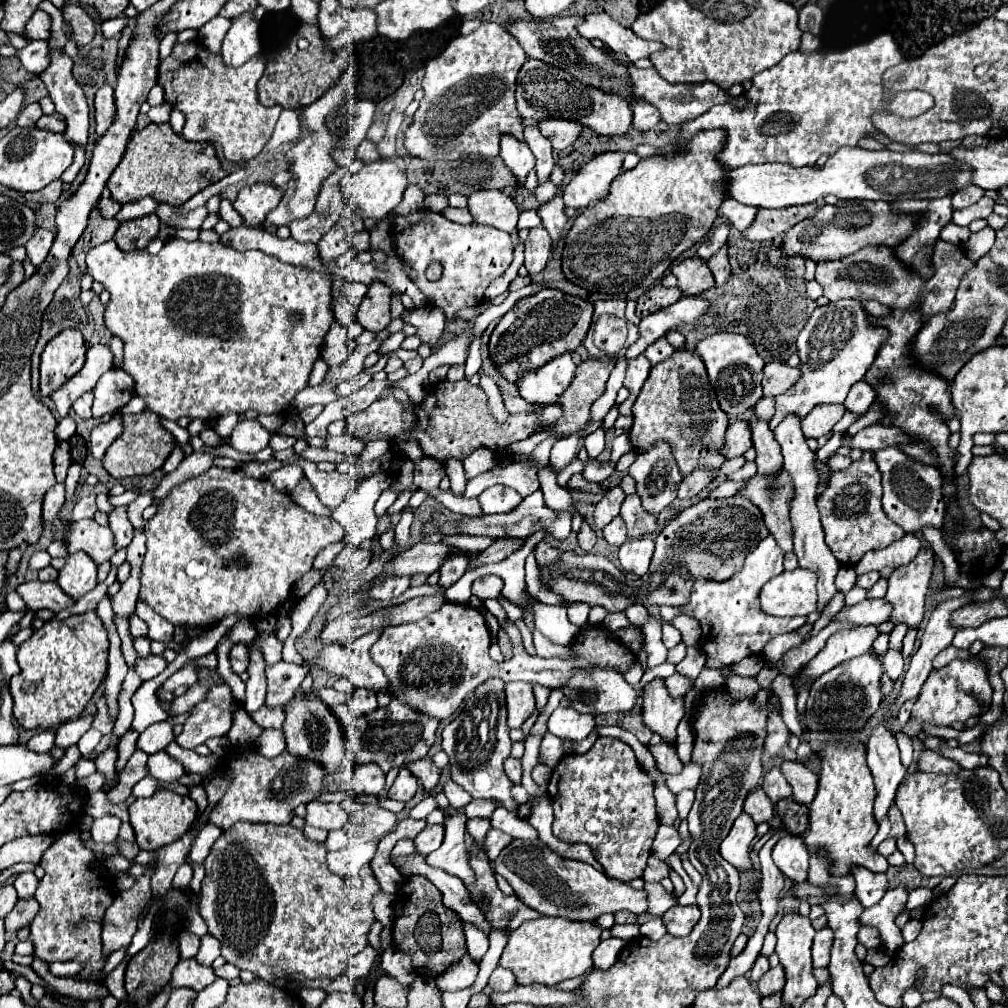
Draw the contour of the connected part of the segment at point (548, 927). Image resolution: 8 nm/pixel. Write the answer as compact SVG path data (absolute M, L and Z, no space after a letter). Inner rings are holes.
M546 918L524 922L508 936L508 946L500 956L500 966L514 972L518 984L556 986L562 980L582 976L592 966L592 952L600 944L600 926L592 922L570 922L566 918Z

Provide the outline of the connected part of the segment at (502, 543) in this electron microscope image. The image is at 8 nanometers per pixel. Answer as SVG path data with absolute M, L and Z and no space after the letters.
M496 540L488 550L482 552L480 560L478 562L470 562L470 568L476 568L476 566L482 566L486 562L498 562L498 560L504 560L508 558L512 552L516 552L522 544L520 542L512 542L512 540Z

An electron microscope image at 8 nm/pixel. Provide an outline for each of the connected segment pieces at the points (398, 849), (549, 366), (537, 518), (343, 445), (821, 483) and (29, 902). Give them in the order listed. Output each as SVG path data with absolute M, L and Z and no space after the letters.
M398 840L394 850L392 850L392 856L408 856L408 854L414 854L416 848L414 848L414 842L412 840Z
M560 354L536 370L522 374L516 382L520 396L530 404L550 404L560 398L560 394L570 386L576 372L576 362L572 354Z
M536 490L534 494L526 496L522 504L510 512L510 514L496 514L496 516L482 516L482 518L470 518L462 516L454 522L454 530L458 534L468 534L468 536L490 536L490 538L528 538L530 534L538 530L546 530L554 540L562 542L568 538L572 530L572 512L570 510L552 510L544 504L542 490Z
M342 434L338 438L326 436L324 448L326 450L332 450L332 452L342 452L348 458L358 458L362 454L362 450L364 450L364 442L358 440L358 438L352 438L350 434Z
M826 458L826 460L822 460L822 462L816 460L816 472L818 472L818 478L820 478L820 480L818 480L818 490L816 490L818 494L816 494L816 496L820 496L820 494L824 492L824 488L828 486L828 480L830 480L832 474L834 474L834 472L830 470L830 464L828 464L828 462L830 462L830 458Z
M20 898L14 910L6 916L6 930L18 932L20 928L28 926L34 920L36 912L38 912L38 902L34 898Z

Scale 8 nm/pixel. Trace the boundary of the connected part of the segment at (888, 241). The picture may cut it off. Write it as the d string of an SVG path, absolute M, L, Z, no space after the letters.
M842 200L834 206L826 204L804 222L796 224L782 238L786 256L802 256L814 262L840 260L858 252L864 246L896 246L906 240L914 228L914 216L894 216L888 202L870 200Z

